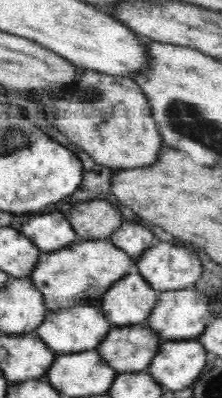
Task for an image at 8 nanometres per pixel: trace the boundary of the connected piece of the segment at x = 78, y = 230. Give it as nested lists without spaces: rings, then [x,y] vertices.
[[[107,201],[77,203],[69,211],[69,221],[79,239],[108,240],[121,227],[121,211]]]

